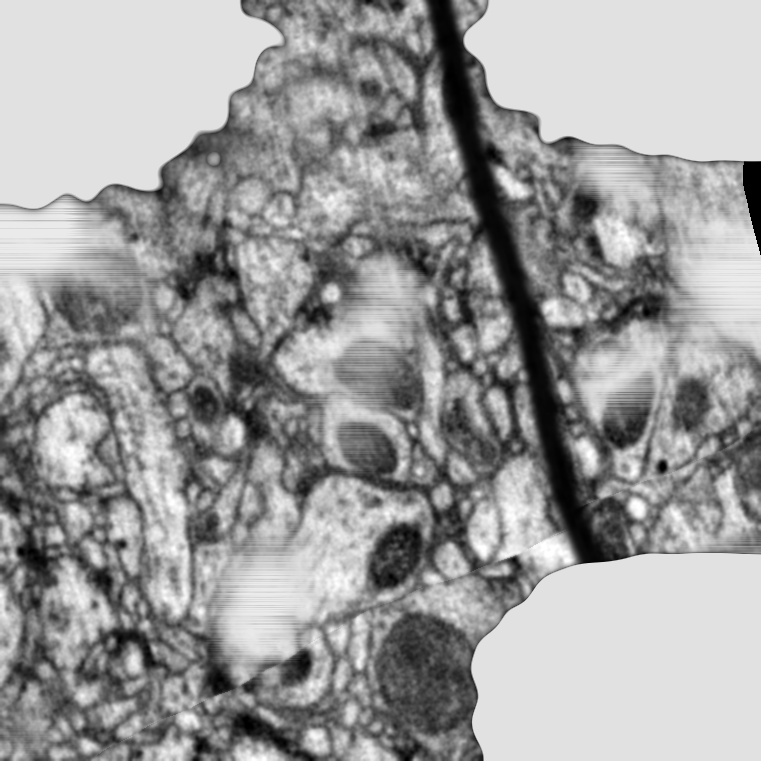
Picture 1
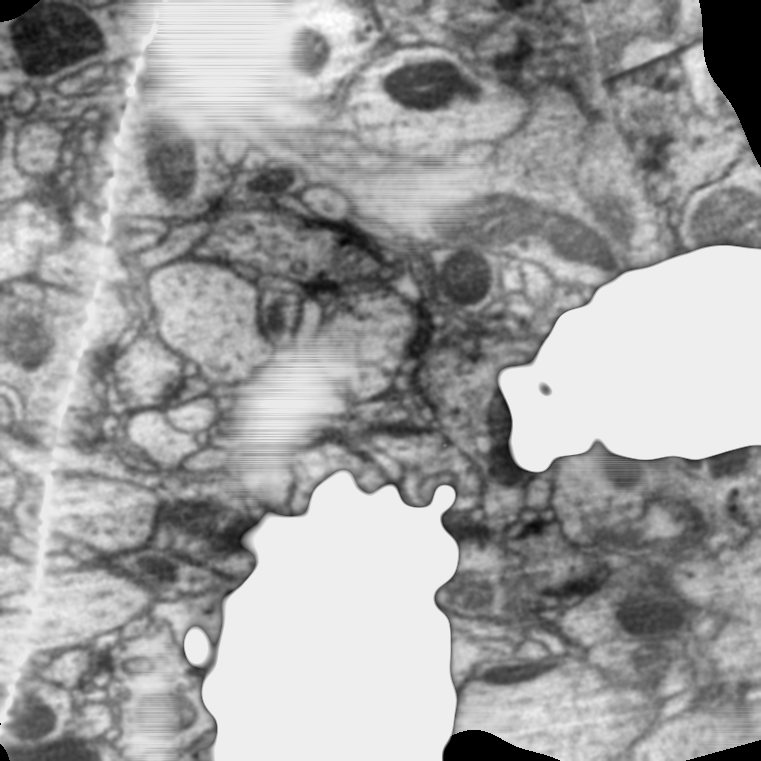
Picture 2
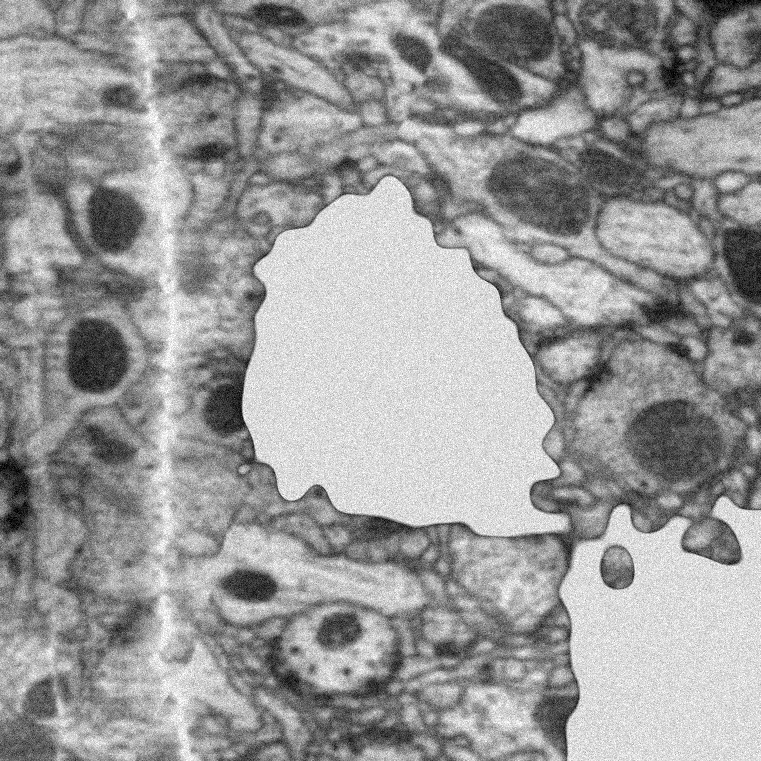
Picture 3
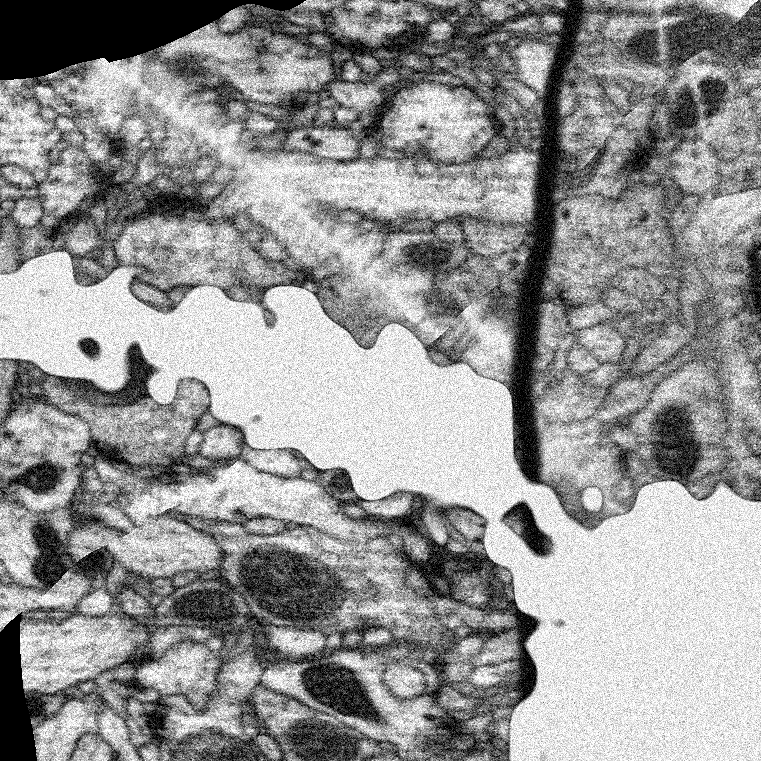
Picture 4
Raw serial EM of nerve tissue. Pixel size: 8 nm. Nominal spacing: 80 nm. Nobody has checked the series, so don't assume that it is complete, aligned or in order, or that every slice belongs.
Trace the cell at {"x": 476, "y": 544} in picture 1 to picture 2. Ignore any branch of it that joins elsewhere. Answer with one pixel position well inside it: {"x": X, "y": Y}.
{"x": 194, "y": 416}

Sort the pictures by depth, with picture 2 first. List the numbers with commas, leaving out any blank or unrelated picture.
2, 3, 4, 1

